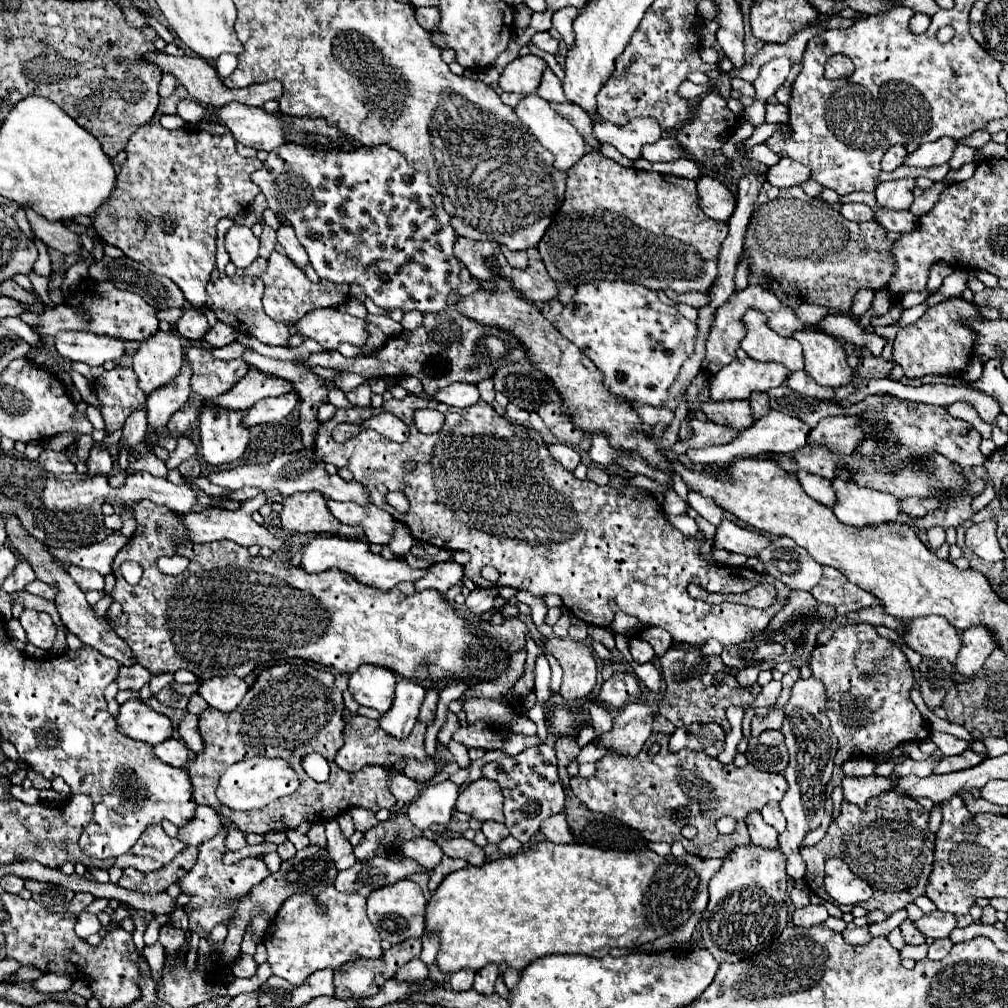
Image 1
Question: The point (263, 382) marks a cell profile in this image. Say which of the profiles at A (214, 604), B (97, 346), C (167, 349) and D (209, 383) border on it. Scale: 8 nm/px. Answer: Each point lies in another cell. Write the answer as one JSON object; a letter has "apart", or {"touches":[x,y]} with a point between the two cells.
{"A":"apart","B":"apart","C":"apart","D":{"touches":[230,388]}}

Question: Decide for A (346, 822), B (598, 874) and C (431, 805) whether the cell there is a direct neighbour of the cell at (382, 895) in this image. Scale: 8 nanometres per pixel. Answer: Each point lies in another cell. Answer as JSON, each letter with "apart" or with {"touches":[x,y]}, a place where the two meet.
{"A":"apart","B":{"touches":[425,916]},"C":"apart"}

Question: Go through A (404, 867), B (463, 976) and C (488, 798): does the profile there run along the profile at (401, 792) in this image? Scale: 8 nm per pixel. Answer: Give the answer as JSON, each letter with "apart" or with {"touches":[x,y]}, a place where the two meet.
{"A":"apart","B":"apart","C":"apart"}

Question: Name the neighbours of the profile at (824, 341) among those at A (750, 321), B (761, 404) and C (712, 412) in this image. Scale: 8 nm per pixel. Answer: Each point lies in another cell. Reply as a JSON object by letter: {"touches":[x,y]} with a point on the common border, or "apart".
{"A":{"touches":[801,350]},"B":"apart","C":"apart"}

